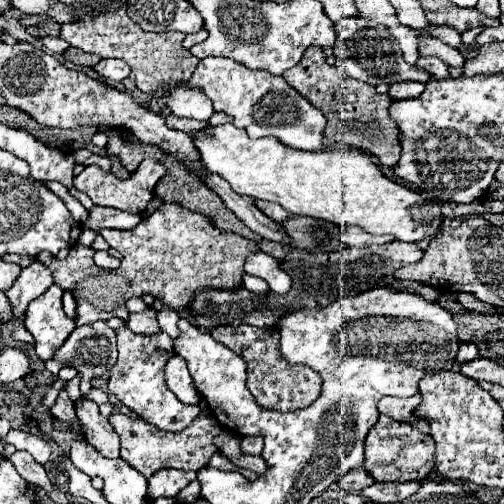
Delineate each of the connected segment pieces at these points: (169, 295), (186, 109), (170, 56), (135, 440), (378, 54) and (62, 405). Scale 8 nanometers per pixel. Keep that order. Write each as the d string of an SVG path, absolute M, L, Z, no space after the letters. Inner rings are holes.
M174 202L162 204L154 214L146 216L136 228L132 230L100 230L104 240L122 252L124 260L120 268L116 270L98 270L94 272L94 258L92 248L72 246L70 254L64 260L58 260L50 256L48 252L42 252L38 260L46 264L52 270L54 282L72 292L76 298L76 326L84 326L92 322L94 314L94 292L104 290L108 296L110 306L100 306L104 312L126 312L124 304L118 304L128 300L128 296L142 296L152 294L154 298L162 300L168 308L182 312L188 310L194 296L202 290L236 290L242 286L244 278L244 262L246 256L252 252L258 252L258 244L252 240L246 240L242 236L218 230L212 220L206 220L206 216L198 212L190 212Z
M176 86L168 98L166 98L166 106L172 114L182 116L182 118L194 118L194 120L210 120L210 116L214 114L214 108L210 104L210 98L190 86Z
M126 6L112 12L102 12L98 16L86 16L78 22L62 24L60 38L74 48L98 54L100 58L122 58L132 68L136 86L146 94L154 94L154 91L164 90L166 86L176 86L182 80L190 80L200 62L182 46L182 32L144 32L134 20L128 18Z
M206 410L202 416L196 416L190 426L182 432L162 432L156 426L144 422L142 418L130 418L126 414L112 414L112 428L122 440L120 458L126 460L132 468L136 468L144 478L150 478L154 472L162 468L178 468L178 470L202 470L208 466L212 454L220 454L220 448L214 444L214 438L224 430L214 416Z
M344 18L336 22L334 56L336 56L336 66L342 72L372 86L378 86L382 82L394 84L394 82L404 82L404 80L414 80L414 82L430 80L430 76L426 76L422 68L416 68L404 60L398 40L390 34L386 26L374 24L374 20Z
M66 388L60 390L58 400L56 400L56 406L50 408L50 412L52 412L52 416L58 418L60 422L64 422L64 424L68 424L68 426L74 426L74 428L80 428L80 426L78 426L78 420L76 420L76 412L74 412L74 402L70 400Z

